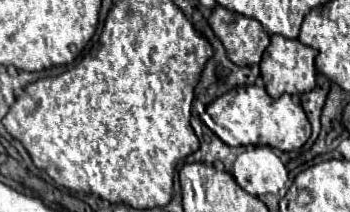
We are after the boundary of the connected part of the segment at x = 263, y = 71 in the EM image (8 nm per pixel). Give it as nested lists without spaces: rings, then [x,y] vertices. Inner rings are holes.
[[[272,35],[270,45],[266,47],[260,61],[260,75],[264,79],[264,87],[272,99],[280,95],[302,95],[314,89],[316,85],[316,67],[314,67],[316,51],[312,47],[302,45],[298,39],[286,39],[282,35]]]

